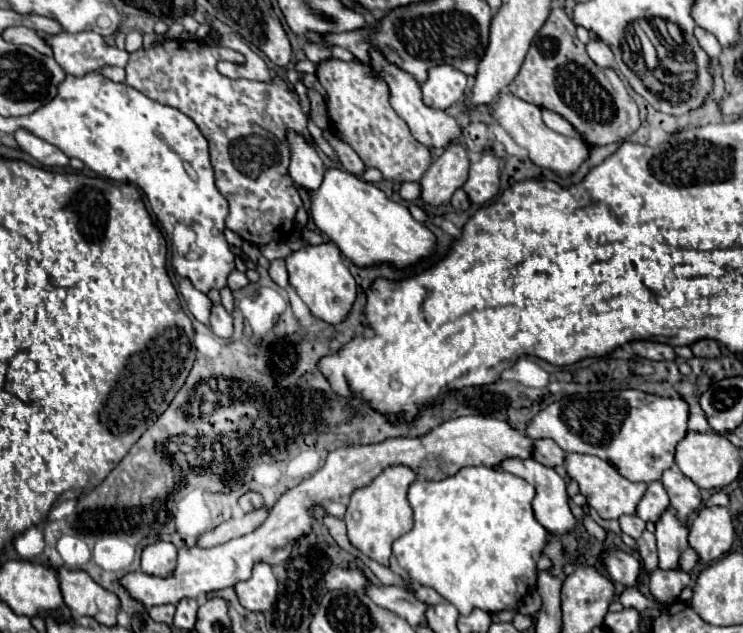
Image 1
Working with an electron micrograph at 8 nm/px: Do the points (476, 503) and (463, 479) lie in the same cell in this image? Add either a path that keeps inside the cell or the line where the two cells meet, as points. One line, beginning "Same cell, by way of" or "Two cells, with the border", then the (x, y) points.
Same cell, by way of (471, 491)

